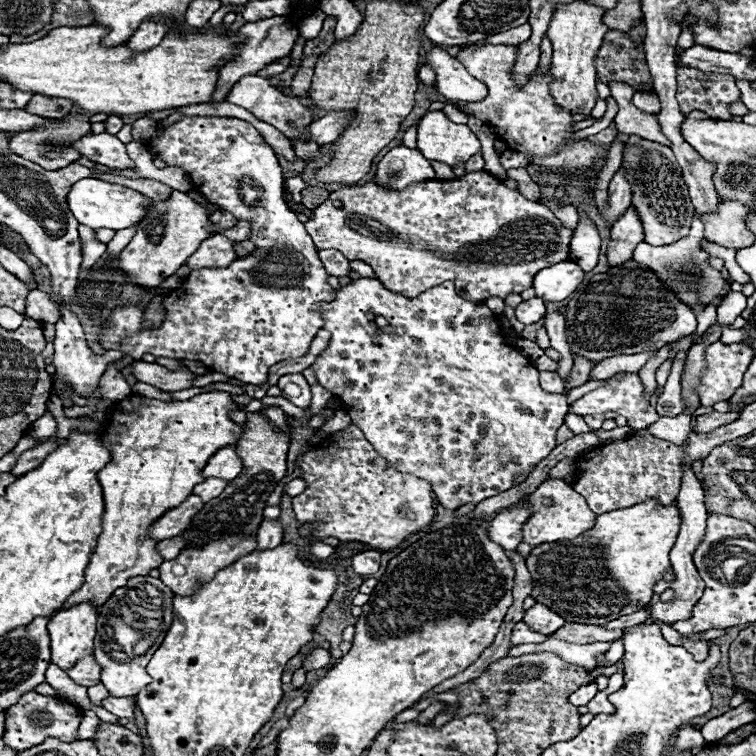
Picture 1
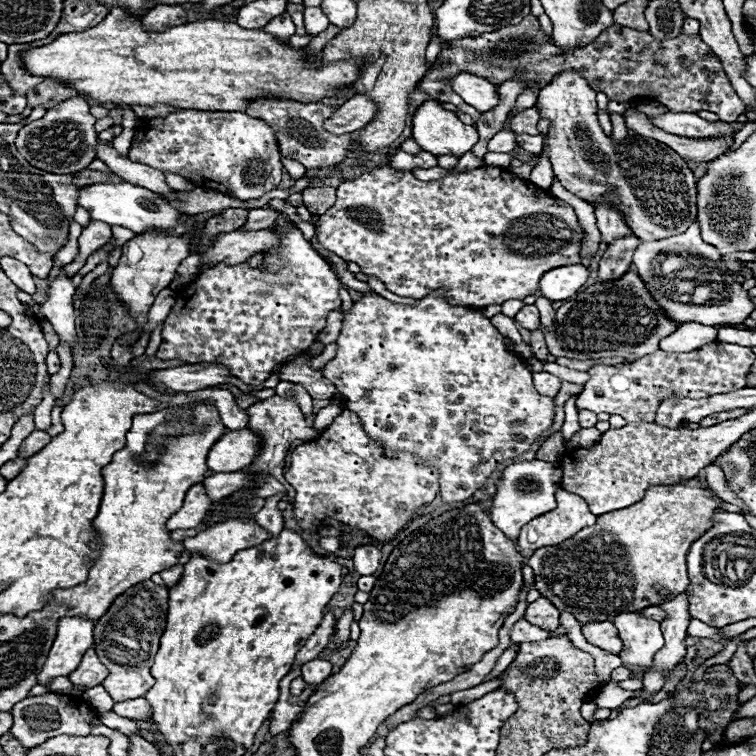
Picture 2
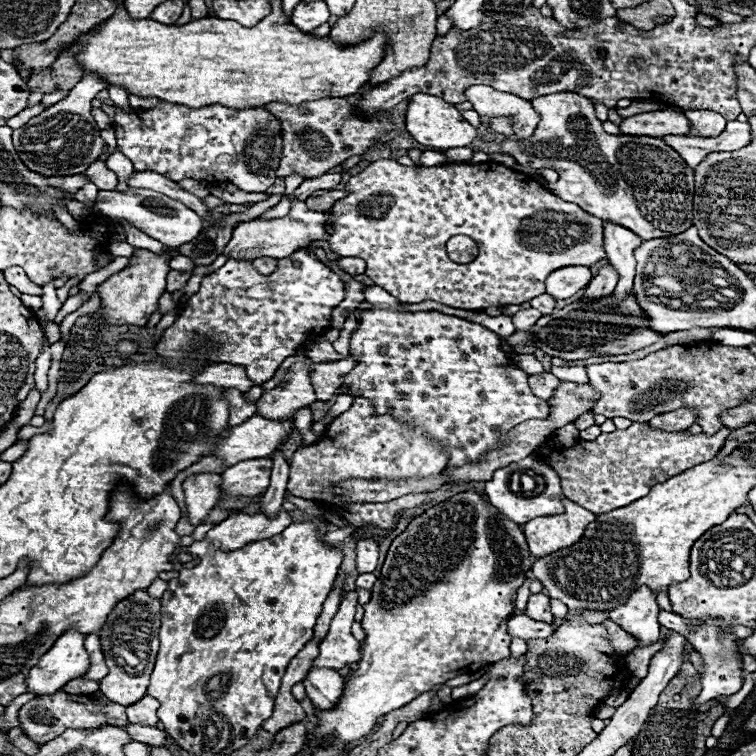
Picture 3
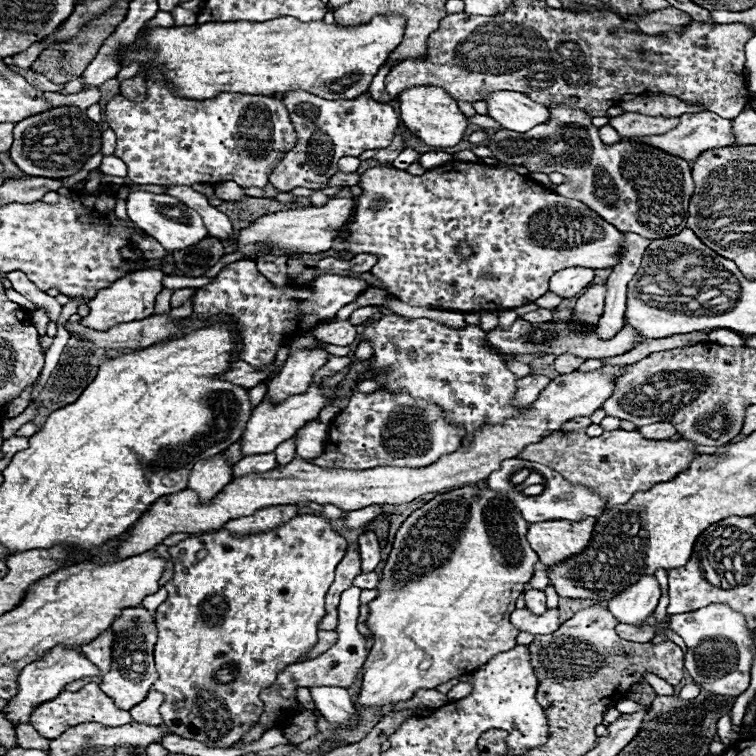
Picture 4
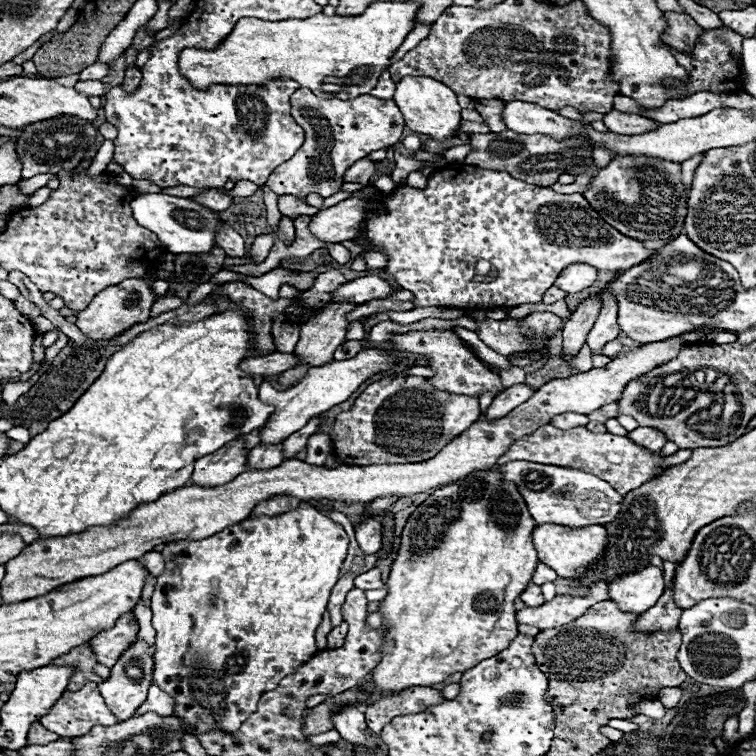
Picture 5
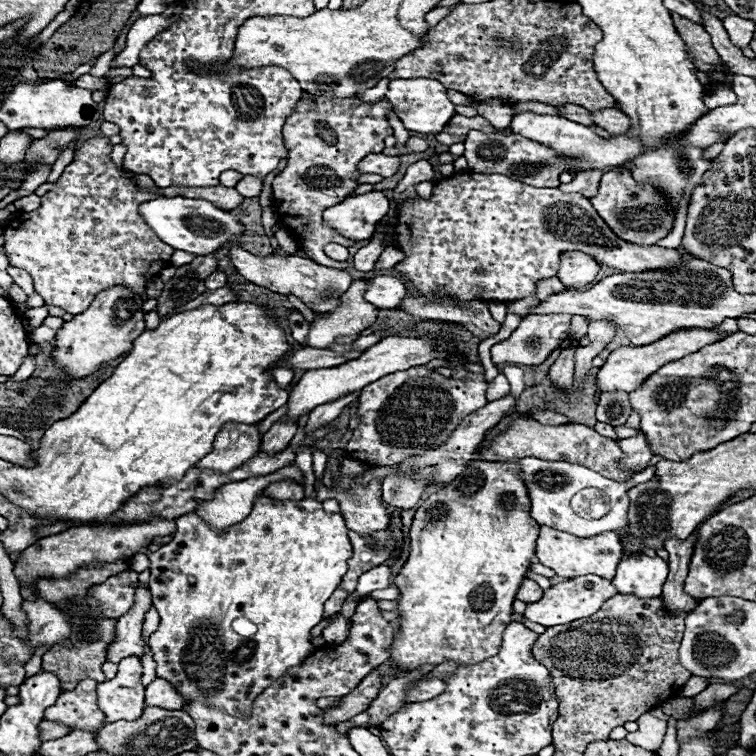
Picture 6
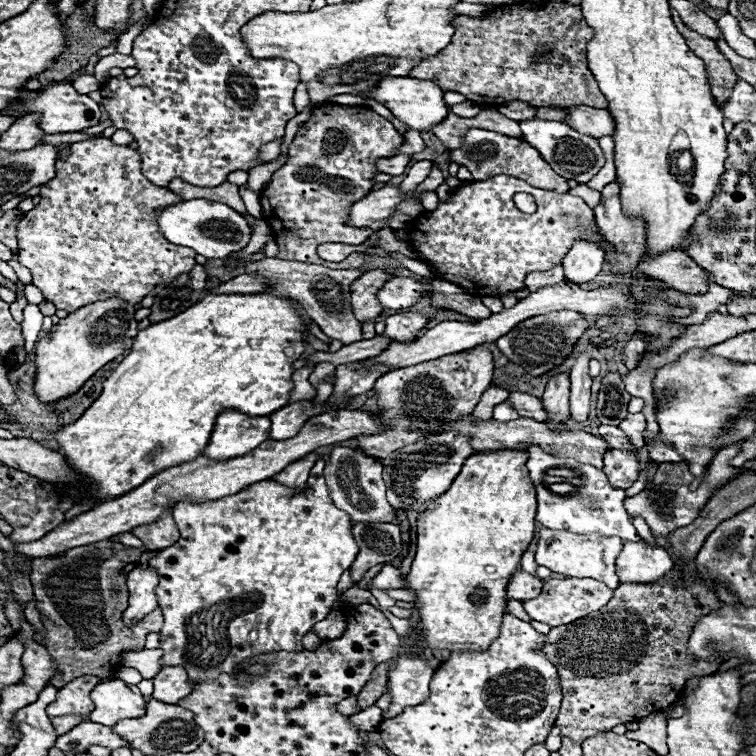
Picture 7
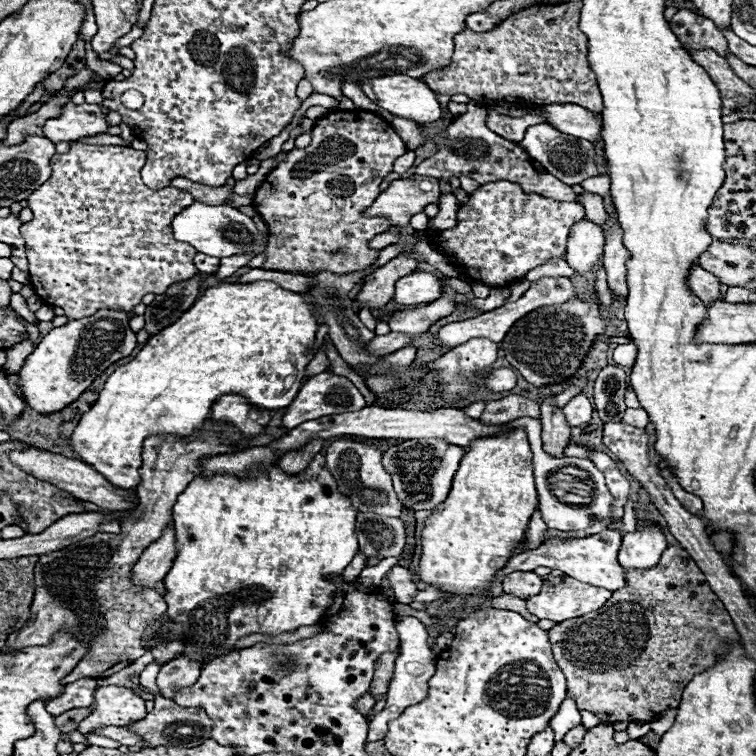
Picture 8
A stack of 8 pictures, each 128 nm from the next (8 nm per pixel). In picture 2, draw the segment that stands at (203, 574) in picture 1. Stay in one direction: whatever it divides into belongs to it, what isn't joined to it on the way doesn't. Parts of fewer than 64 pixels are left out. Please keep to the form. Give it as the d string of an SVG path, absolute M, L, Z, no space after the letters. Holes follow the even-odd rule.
M232 520L216 524L194 538L186 538L184 548L190 554L200 552L210 562L226 564L238 550L254 548L268 538L270 534L266 534L266 530L260 530L254 520ZM176 564L176 566L160 572L160 576L162 576L162 580L164 580L166 586L176 586L180 582L180 578L182 578L182 572L184 572L184 566Z

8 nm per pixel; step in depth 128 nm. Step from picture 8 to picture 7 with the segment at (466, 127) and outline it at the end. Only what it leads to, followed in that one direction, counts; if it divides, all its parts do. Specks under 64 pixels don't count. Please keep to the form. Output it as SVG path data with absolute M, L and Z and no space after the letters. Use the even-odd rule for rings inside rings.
M472 128L466 132L466 142L460 148L450 150L450 160L458 162L460 166L466 166L472 172L474 180L484 180L484 178L492 178L498 174L506 174L506 176L516 176L534 188L546 188L546 190L554 190L559 194L570 190L567 180L558 176L550 168L550 164L540 156L540 152L532 148L528 142L524 142L522 138L508 138L508 136L488 132L482 128ZM420 160L416 162L410 170L408 170L408 176L404 178L404 182L400 184L400 190L402 194L412 194L416 190L416 186L420 182L424 182L424 178L430 174L430 168L432 168L432 162L430 160Z

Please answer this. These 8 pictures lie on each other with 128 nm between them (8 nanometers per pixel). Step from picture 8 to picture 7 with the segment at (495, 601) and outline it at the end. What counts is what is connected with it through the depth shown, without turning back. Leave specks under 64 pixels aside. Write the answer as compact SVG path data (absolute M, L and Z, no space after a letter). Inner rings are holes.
M508 600L508 608L506 610L508 610L508 614L512 614L512 616L524 620L524 622L530 622L532 620L532 618L528 618L528 614L522 608L522 602L518 602L518 600Z

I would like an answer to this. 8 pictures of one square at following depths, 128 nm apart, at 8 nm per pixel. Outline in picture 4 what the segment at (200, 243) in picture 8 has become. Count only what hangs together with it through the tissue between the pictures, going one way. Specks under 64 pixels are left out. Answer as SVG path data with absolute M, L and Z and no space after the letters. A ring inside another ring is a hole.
M130 192L128 196L128 216L130 220L148 236L156 238L168 252L174 250L184 250L196 242L200 242L200 238L208 236L208 230L202 222L202 218L196 214L196 210L188 208L186 204L178 202L176 198L168 196L168 194L152 194L152 192Z

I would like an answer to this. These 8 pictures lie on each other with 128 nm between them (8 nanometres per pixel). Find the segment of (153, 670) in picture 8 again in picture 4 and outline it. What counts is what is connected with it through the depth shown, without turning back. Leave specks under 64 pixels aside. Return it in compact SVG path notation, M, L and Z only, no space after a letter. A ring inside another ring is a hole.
M106 630L98 638L94 638L92 642L80 646L82 654L88 660L92 660L92 664L96 664L100 668L100 676L104 676L110 670L110 662L112 662L112 642L114 642L114 632L112 630Z

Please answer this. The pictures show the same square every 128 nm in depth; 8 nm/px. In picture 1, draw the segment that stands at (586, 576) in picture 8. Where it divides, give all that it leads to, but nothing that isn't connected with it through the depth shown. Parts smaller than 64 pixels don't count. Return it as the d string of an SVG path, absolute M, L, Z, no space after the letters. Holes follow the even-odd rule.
M560 478L544 480L542 486L530 494L530 500L524 502L524 508L530 510L530 518L522 524L522 534L524 534L524 542L532 546L538 546L544 542L556 542L556 540L572 540L584 534L586 530L590 530L596 518L588 508L586 500L572 488L572 484ZM544 500L550 500L552 504L546 506Z

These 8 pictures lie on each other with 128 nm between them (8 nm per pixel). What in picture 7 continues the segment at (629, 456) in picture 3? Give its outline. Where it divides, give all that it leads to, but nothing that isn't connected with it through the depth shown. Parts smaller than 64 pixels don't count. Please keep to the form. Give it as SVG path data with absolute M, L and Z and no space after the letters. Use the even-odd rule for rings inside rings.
M474 416L468 418L458 418L452 422L452 426L444 426L444 430L460 430L464 434L472 436L472 448L476 452L496 452L496 450L528 450L528 446L536 444L540 446L546 454L558 456L558 458L574 458L578 462L596 466L598 470L604 468L604 454L610 450L608 444L592 436L584 430L552 430L548 428L546 422L536 422L532 418L518 418L512 422L498 422L498 420L480 420Z

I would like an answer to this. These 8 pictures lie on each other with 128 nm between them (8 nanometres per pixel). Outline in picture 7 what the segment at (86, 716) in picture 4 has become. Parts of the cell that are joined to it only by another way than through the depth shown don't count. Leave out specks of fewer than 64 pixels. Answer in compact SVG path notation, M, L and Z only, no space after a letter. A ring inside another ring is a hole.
M84 676L68 682L68 686L58 690L58 696L52 704L48 704L46 714L50 718L54 716L64 716L64 714L78 714L86 718L94 710L94 702L90 700L92 688L98 684L98 678Z

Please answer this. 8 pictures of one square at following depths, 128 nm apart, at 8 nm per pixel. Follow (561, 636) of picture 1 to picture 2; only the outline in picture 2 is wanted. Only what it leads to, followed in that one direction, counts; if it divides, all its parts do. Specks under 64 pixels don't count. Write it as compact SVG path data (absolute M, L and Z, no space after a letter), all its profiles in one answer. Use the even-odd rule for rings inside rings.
M612 622L582 624L582 634L590 644L600 646L602 650L608 650L612 654L620 654L620 650L622 650L622 640Z

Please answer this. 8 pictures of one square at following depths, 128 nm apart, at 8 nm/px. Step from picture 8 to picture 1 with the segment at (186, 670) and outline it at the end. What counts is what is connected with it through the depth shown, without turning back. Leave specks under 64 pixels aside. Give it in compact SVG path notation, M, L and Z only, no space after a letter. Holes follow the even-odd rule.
M108 696L102 700L102 708L112 712L118 718L132 718L134 716L134 698L116 698Z

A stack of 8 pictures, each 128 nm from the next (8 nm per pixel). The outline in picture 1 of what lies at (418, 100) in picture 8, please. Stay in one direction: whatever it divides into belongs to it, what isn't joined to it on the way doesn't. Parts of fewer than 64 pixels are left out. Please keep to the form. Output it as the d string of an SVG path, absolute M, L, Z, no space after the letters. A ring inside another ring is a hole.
M438 110L420 120L418 150L428 160L444 162L454 168L478 154L480 142L466 124L454 124Z

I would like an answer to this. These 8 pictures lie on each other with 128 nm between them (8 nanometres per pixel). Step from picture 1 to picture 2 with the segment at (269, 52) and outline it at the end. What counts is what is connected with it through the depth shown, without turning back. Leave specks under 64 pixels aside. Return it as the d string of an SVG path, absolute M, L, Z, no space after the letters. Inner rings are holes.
M284 14L284 16L280 16L280 18L274 18L274 20L270 20L264 28L262 28L264 32L268 32L268 34L272 34L274 38L282 38L284 42L286 40L290 40L290 36L294 36L296 34L296 28L294 28L294 24L292 24L292 18L288 16L288 14Z

